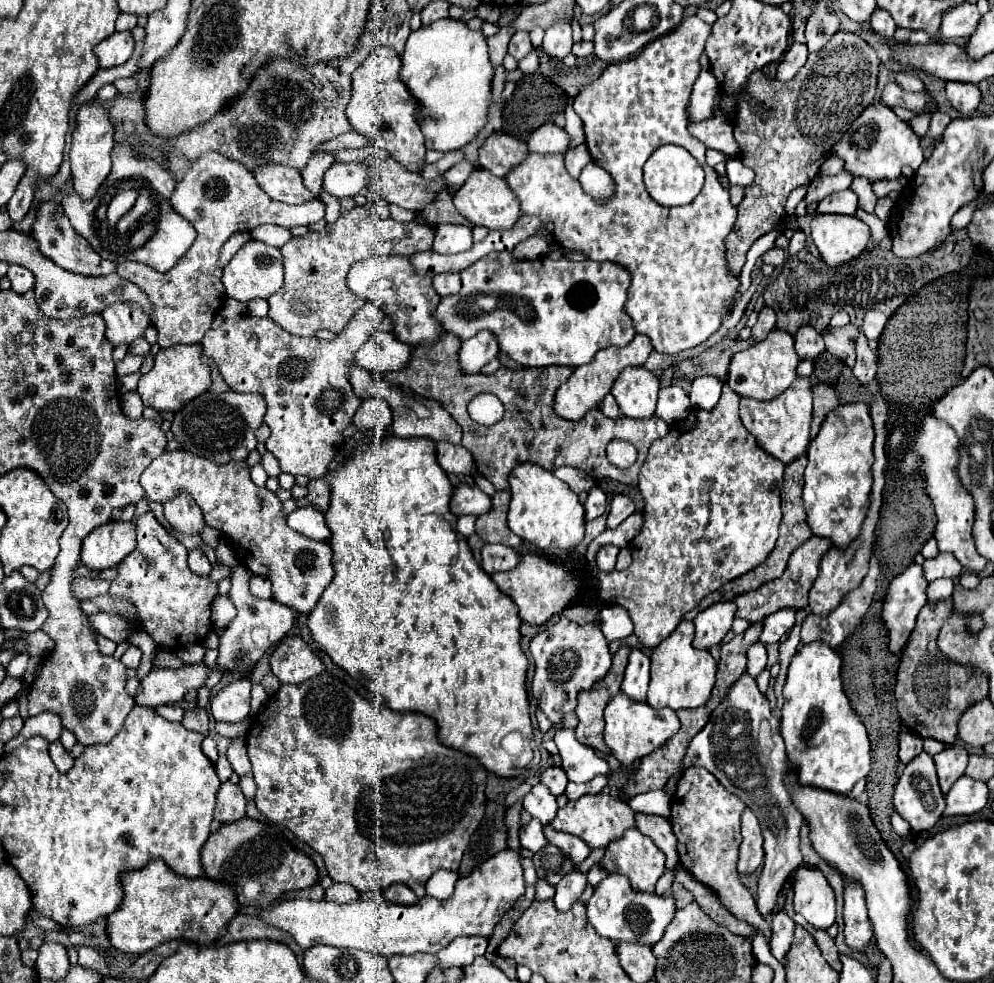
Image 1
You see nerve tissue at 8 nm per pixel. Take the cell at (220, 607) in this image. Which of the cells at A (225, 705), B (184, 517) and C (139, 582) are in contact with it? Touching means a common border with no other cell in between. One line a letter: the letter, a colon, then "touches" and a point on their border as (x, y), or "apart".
A: apart
B: apart
C: touches (210, 612)

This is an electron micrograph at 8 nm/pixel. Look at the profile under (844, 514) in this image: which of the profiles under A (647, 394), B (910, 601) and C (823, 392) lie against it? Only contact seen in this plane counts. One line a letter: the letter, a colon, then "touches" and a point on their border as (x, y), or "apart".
A: apart
B: apart
C: touches (823, 421)

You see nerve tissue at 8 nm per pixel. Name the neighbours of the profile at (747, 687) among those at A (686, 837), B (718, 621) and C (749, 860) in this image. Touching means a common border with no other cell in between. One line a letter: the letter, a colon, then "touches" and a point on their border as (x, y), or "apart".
A: touches (719, 782)
B: apart
C: touches (760, 832)

